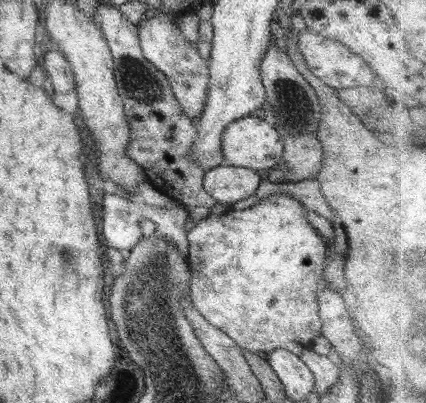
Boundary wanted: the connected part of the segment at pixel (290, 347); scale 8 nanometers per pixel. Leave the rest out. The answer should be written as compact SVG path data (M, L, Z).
M275 193L265 199L255 203L253 206L244 210L234 210L228 208L224 215L209 214L207 217L199 220L195 226L186 232L188 241L188 255L186 257L190 267L191 275L191 293L190 297L194 307L199 309L203 317L223 331L234 343L242 350L251 353L271 353L274 350L286 350L299 355L304 350L312 348L313 339L322 336L322 323L317 312L317 287L320 286L321 275L324 275L326 259L328 253L328 244L321 239L318 233L307 221L307 209L287 193Z

